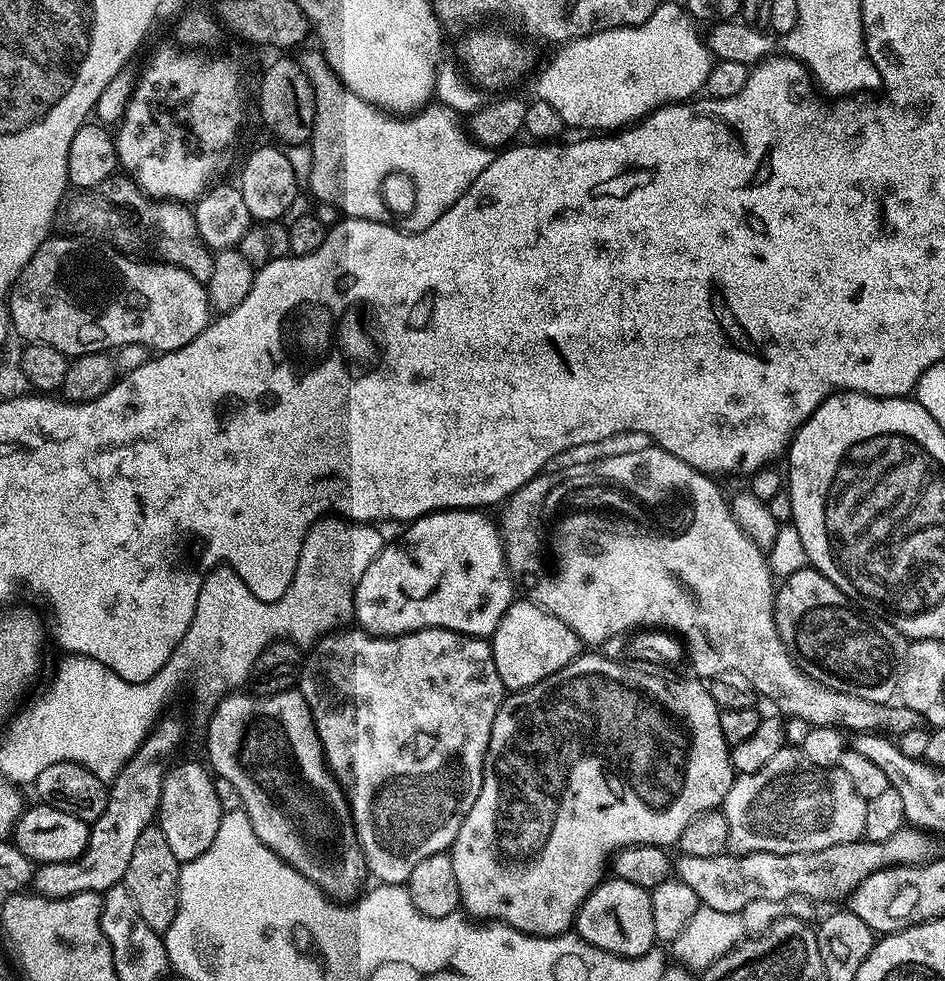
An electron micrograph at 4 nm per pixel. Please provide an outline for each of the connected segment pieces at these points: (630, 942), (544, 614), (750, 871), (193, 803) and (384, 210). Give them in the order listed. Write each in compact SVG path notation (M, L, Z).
M605 879L582 902L576 914L574 932L585 943L611 956L645 956L657 943L649 889L634 886L634 882Z
M528 598L513 599L492 633L490 643L494 666L498 666L498 678L502 678L509 693L521 692L523 688L550 678L550 674L562 670L582 652L581 642L574 632L558 618L554 618L554 614L539 604L533 604Z
M905 826L886 842L870 842L861 838L818 852L751 852L745 856L725 854L714 858L694 858L680 854L674 860L674 872L679 880L690 886L690 890L694 890L694 894L698 894L701 905L713 907L714 910L739 913L750 902L758 902L758 898L777 900L806 896L813 902L821 902L820 900L828 900L831 896L843 897L879 868L925 863L929 859L926 839L928 838L921 831Z
M203 763L179 764L169 767L164 776L158 826L162 834L166 834L166 842L174 853L174 858L187 862L210 850L210 842L214 842L214 834L218 834L222 813L218 794L214 790L213 773Z
M315 50L316 52L304 52L301 51L298 56L298 62L302 66L302 70L306 74L306 78L310 78L310 86L314 90L314 98L316 99L316 117L314 118L314 130L312 131L312 138L310 141L310 149L312 148L312 165L308 168L308 184L312 187L312 192L317 197L315 198L321 204L332 204L334 207L340 211L345 217L351 218L353 220L369 220L370 222L382 222L383 224L388 224L391 228L399 228L402 232L407 232L409 234L413 232L425 232L427 228L430 226L434 226L434 222L438 222L438 218L442 218L442 214L446 214L446 210L450 210L450 206L454 206L454 202L458 202L458 198L462 198L462 194L475 182L478 178L478 174L482 174L482 170L486 170L486 166L490 166L490 162L492 161L492 157L494 155L493 149L485 147L480 141L476 138L473 138L470 135L469 129L466 127L464 129L464 124L460 121L460 116L455 112L452 108L447 108L447 103L444 102L432 102L427 106L413 111L411 114L393 114L391 111L385 110L383 108L377 107L375 104L371 104L370 102L363 100L354 92L354 90L350 90L342 81L338 78L338 74L334 74L334 70L329 66L328 59L324 57L323 51Z

